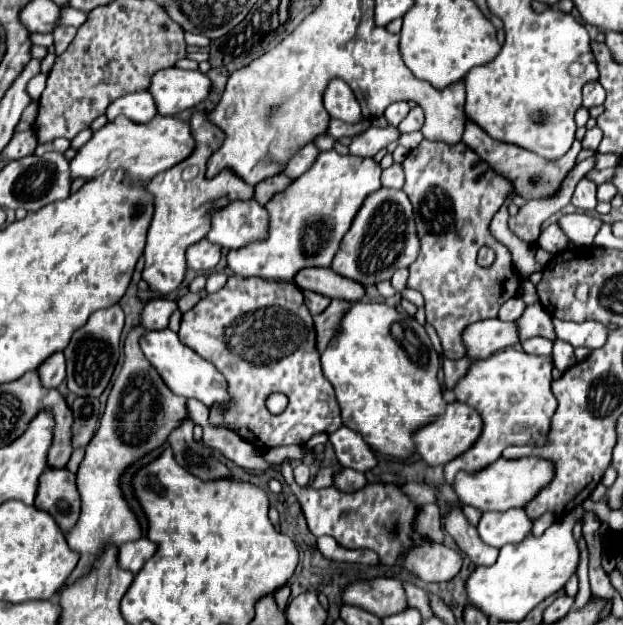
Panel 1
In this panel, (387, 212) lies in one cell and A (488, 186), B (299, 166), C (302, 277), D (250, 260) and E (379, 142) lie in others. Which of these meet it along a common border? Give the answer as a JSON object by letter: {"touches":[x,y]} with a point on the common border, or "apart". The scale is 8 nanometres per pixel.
{"A":{"touches":[415,226]},"B":"apart","C":{"touches":[347,278]},"D":{"touches":[351,224]},"E":"apart"}

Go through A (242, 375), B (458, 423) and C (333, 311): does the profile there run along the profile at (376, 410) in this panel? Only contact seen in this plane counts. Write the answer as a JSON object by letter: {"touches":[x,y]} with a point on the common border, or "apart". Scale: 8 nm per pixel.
{"A":{"touches":[333,389]},"B":{"touches":[424,426]},"C":{"touches":[338,327]}}

